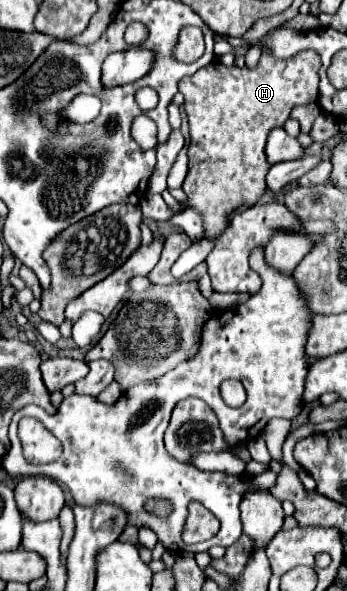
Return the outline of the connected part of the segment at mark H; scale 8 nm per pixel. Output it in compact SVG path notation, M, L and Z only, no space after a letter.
M302 50L292 58L276 58L274 54L264 52L256 68L248 66L228 68L214 62L178 82L178 88L186 98L184 110L188 114L190 124L190 148L188 148L190 170L182 184L186 200L180 202L184 210L188 208L198 210L202 214L204 226L226 226L232 212L240 212L242 208L248 210L262 198L262 194L266 192L264 178L270 170L270 164L264 154L266 138L274 128L284 126L294 106L312 104L318 100L318 82L320 82L318 70L320 58L314 50Z

